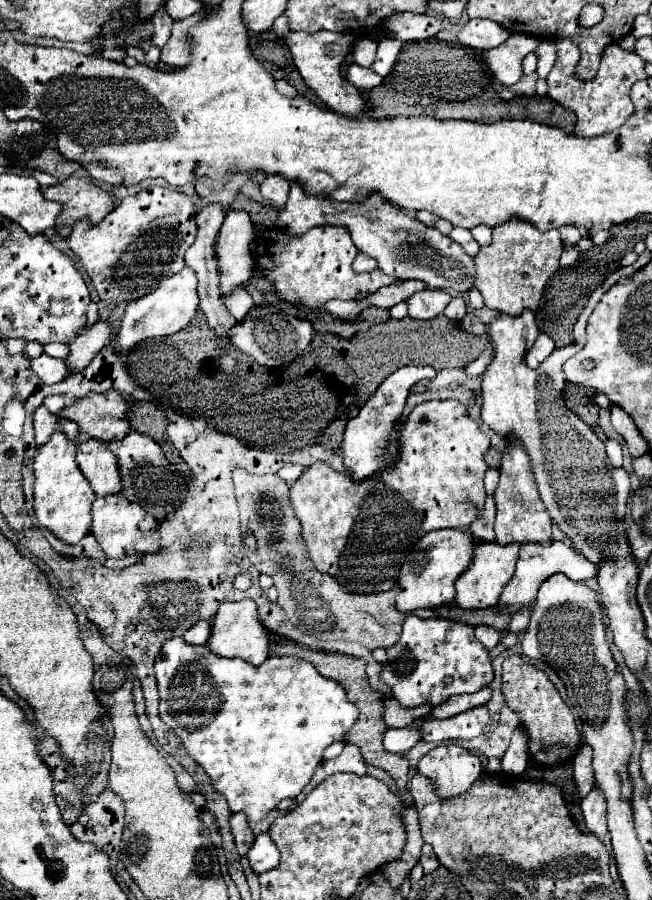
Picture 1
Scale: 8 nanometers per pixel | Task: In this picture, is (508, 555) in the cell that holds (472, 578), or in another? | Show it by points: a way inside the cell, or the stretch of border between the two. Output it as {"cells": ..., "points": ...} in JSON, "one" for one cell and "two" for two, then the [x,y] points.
{"cells":"one","points":[[496,566]]}

